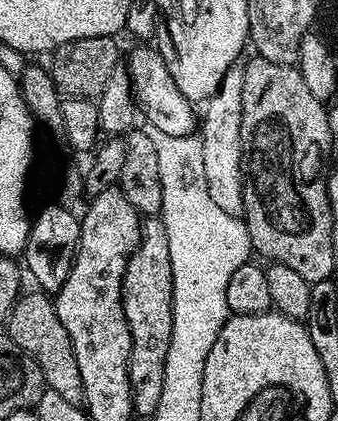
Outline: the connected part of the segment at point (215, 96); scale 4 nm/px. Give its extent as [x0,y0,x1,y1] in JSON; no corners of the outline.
[199,64,245,216]

